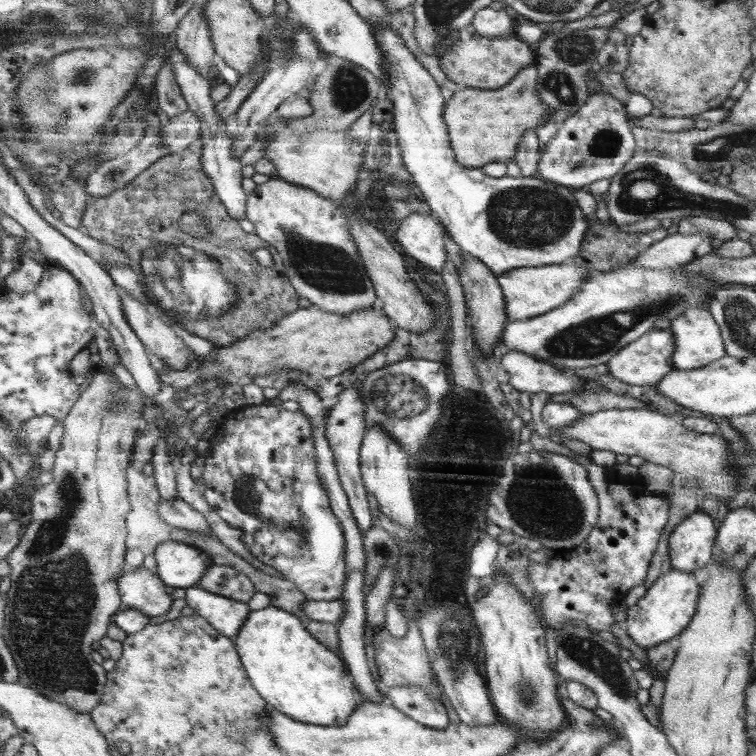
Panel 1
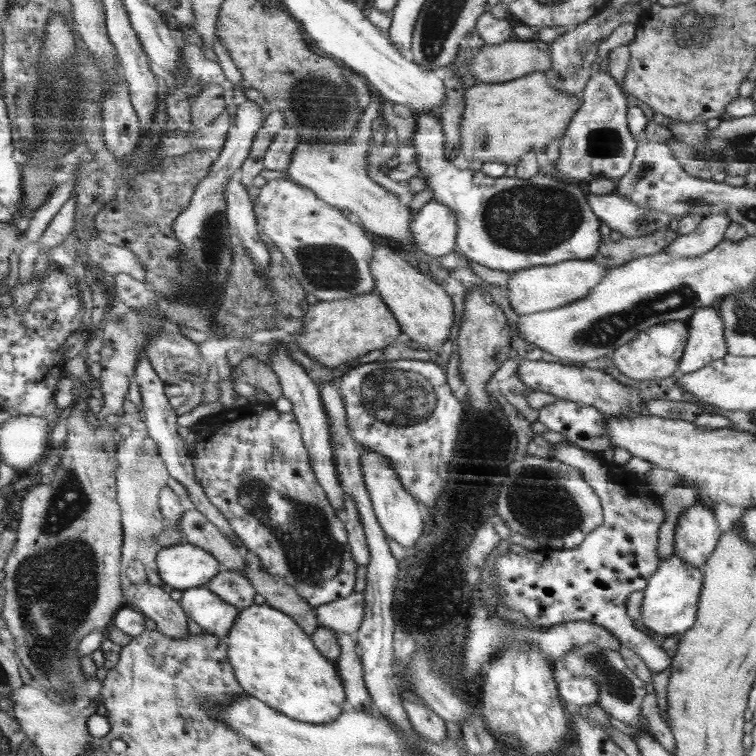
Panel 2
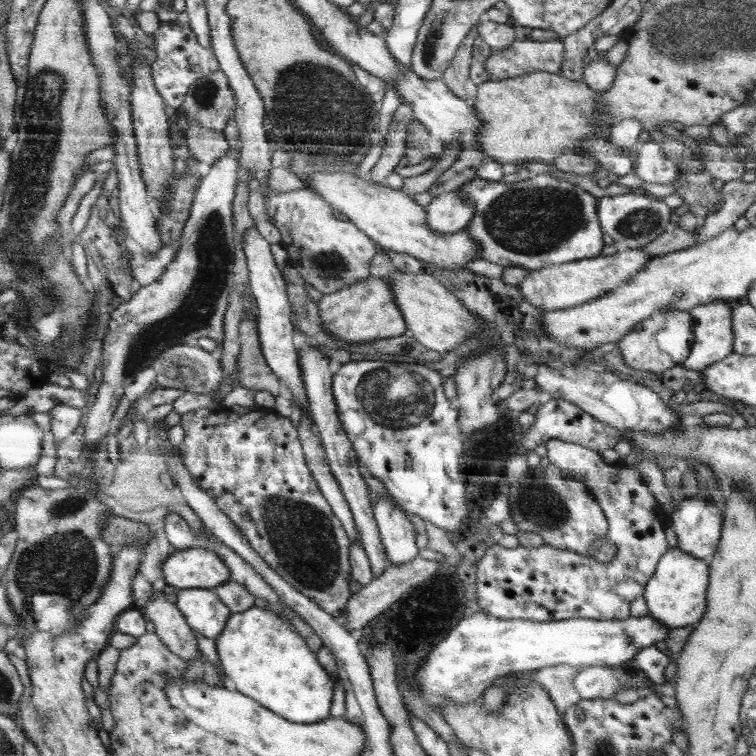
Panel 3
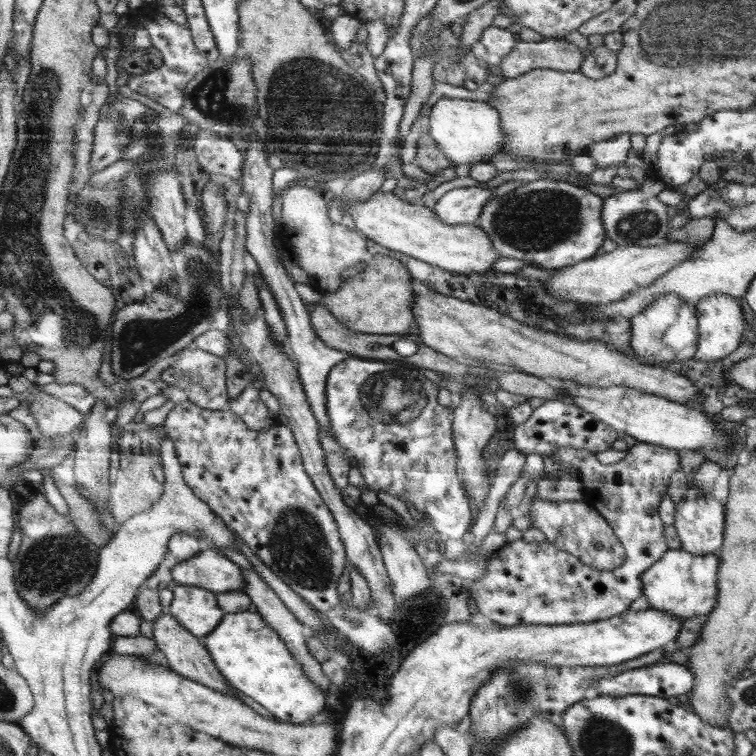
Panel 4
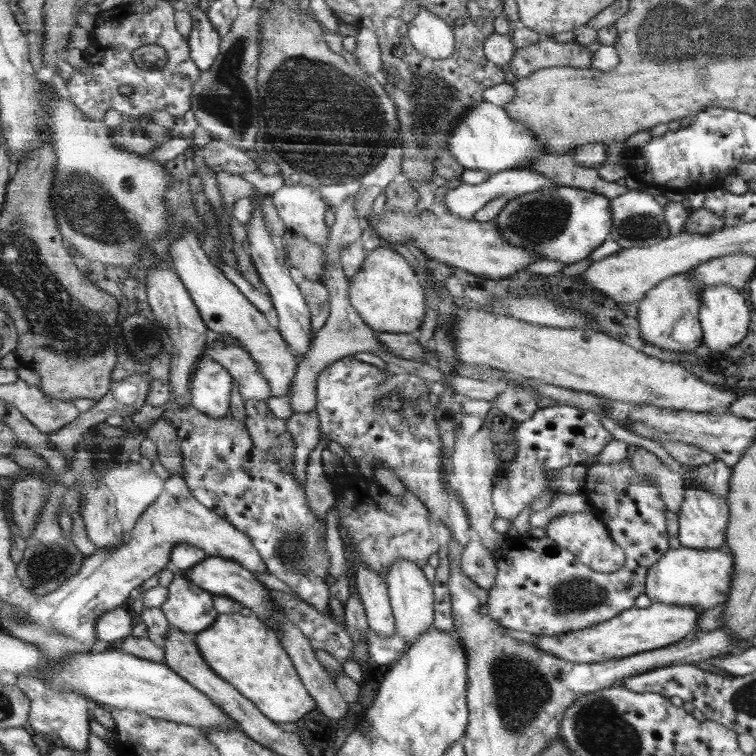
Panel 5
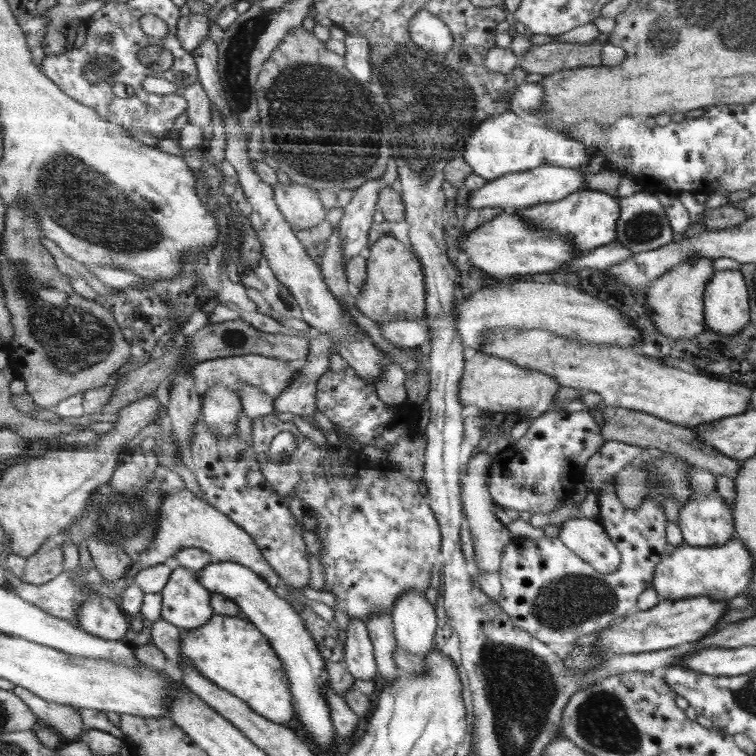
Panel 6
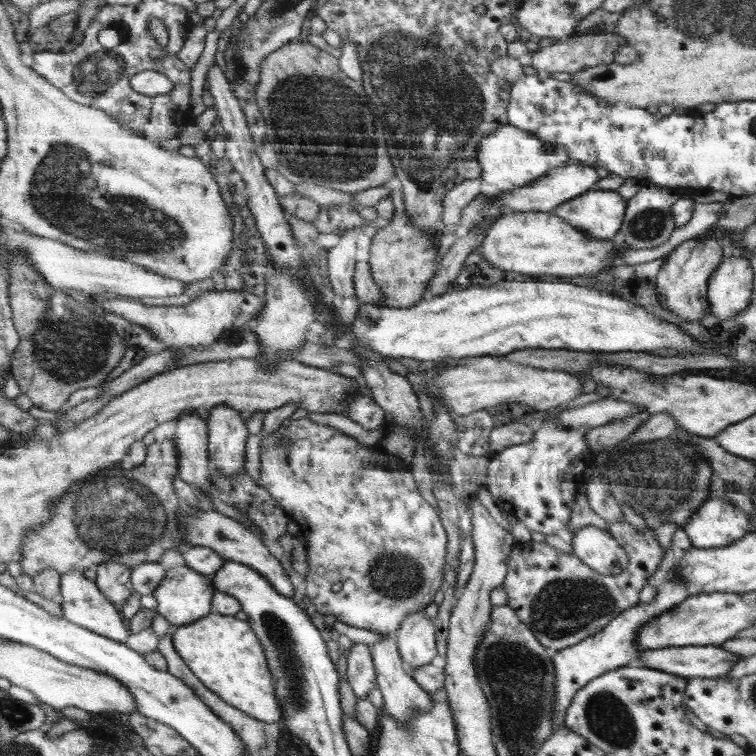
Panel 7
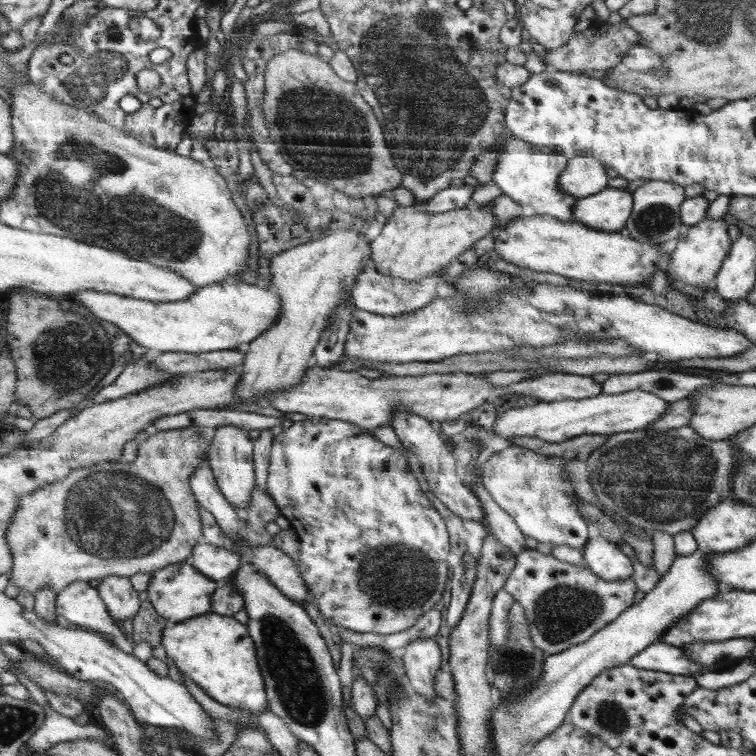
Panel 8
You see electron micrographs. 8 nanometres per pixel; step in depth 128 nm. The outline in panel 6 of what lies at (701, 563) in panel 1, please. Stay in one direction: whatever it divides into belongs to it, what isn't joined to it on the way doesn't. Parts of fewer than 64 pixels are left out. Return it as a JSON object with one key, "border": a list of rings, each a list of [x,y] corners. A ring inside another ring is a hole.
{"border":[[[716,491],[690,498],[679,511],[677,525],[690,546],[714,547],[734,536],[732,510]]]}

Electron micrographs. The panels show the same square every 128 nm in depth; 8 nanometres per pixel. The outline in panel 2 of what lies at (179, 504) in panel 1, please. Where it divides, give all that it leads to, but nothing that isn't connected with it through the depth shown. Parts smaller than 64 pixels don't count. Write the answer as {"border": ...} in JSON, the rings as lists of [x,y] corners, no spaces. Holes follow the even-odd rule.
{"border":[[[194,508],[186,510],[180,518],[180,530],[188,543],[198,545],[214,556],[223,570],[244,576],[247,565],[242,551],[236,549],[201,512]]]}

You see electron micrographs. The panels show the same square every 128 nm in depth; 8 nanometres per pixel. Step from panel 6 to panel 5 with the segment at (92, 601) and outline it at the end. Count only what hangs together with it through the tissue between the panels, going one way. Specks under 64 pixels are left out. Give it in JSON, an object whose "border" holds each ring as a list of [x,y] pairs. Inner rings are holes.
{"border":[[[118,607],[104,611],[97,623],[97,636],[99,641],[118,645],[133,635],[134,628],[131,607]]]}

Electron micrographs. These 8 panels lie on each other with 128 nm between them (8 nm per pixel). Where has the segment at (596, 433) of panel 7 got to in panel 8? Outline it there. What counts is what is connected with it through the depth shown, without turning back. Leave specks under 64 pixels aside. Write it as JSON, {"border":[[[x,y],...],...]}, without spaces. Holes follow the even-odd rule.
{"border":[[[582,434],[568,438],[562,442],[548,442],[542,438],[530,438],[530,436],[512,436],[508,438],[514,446],[528,448],[542,456],[562,456],[566,460],[586,460],[594,449],[606,442],[610,434]]]}

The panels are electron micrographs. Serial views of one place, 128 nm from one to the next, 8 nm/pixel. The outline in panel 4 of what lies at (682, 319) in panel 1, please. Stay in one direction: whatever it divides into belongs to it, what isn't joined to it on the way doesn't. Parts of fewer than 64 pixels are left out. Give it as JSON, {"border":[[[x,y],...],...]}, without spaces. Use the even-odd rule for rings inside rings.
{"border":[[[714,293],[695,303],[697,325],[698,325],[698,346],[694,354],[695,360],[709,362],[710,360],[721,360],[733,353],[745,336],[745,316],[742,308],[744,302],[739,297],[724,293]]]}

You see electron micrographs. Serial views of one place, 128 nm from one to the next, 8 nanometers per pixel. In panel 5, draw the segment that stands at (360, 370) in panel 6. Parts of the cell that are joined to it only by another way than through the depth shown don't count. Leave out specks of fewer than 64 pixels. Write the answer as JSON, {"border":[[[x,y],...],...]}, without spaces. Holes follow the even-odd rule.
{"border":[[[198,6],[192,8],[190,15],[194,24],[188,38],[189,48],[198,70],[204,73],[213,66],[218,56],[221,37]]]}

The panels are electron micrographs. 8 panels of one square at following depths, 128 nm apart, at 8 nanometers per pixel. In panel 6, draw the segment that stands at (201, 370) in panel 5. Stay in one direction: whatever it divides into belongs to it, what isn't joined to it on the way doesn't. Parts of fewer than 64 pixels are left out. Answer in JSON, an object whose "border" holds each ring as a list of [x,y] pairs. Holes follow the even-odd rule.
{"border":[[[216,386],[201,397],[201,419],[222,440],[228,440],[237,432],[238,418],[243,408],[236,393],[224,386]]]}

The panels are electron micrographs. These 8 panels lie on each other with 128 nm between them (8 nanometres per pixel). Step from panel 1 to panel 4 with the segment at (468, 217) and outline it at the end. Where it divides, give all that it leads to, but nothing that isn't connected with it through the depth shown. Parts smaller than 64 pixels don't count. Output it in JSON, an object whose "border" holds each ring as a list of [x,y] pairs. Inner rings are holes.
{"border":[[[538,179],[519,184],[503,197],[492,196],[492,199],[486,202],[476,224],[489,234],[494,249],[500,253],[500,258],[515,258],[534,263],[534,266],[542,269],[560,269],[590,258],[602,246],[604,238],[608,236],[607,232],[604,232],[605,226],[602,226],[602,222],[602,198],[598,194],[568,182]]]}

